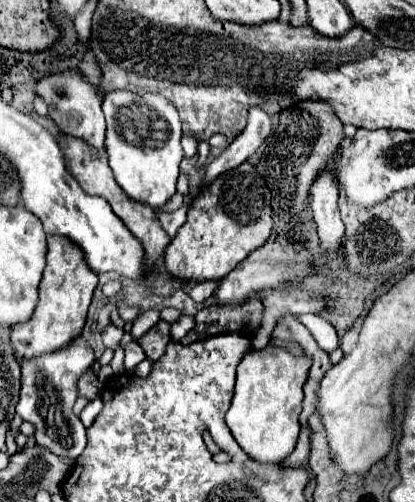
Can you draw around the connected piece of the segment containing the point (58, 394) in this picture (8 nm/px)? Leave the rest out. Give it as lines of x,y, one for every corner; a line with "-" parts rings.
77,337
69,349
63,349
61,353
49,353
37,361
29,361
29,365
23,365
23,385
17,415
21,415
23,421
37,425
37,443
55,455
77,457
85,449
85,427
73,415
73,403
77,399
77,381
93,361
93,349
83,337

